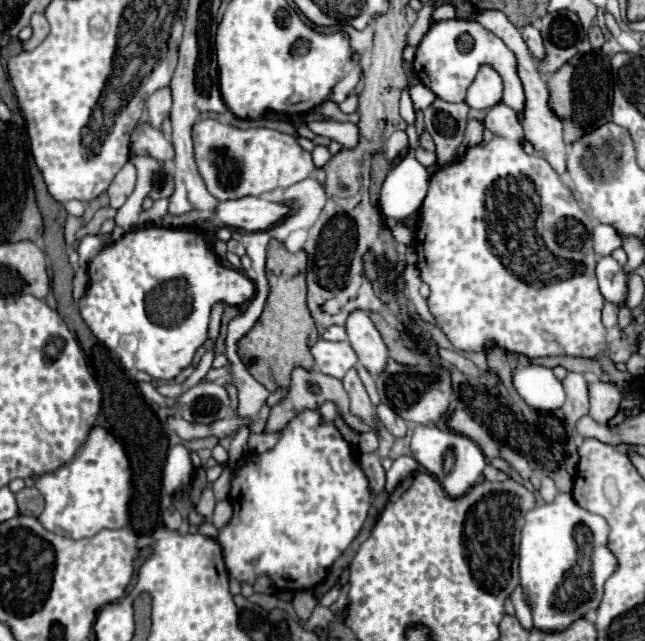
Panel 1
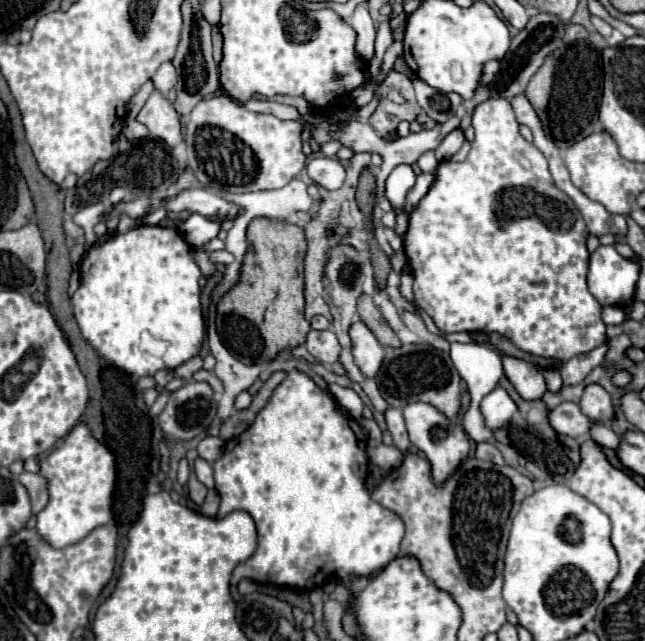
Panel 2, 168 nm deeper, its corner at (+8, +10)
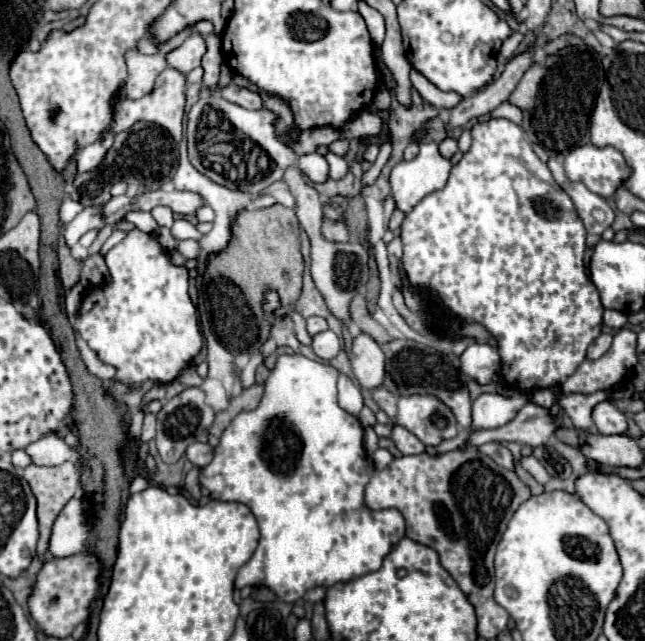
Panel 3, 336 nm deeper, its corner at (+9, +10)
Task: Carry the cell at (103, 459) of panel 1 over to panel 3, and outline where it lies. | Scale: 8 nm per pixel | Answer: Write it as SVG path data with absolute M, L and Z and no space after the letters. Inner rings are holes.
M76 494L54 522L50 538L50 554L54 558L78 554L82 546L86 546L86 526L82 526L82 506L78 506L78 498L82 498L82 494Z

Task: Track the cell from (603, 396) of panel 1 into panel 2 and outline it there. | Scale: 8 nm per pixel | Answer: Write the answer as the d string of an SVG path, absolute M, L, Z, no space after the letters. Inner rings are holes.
M589 384L585 386L583 398L579 402L583 414L587 414L595 422L609 422L613 418L613 404L605 388L599 384Z

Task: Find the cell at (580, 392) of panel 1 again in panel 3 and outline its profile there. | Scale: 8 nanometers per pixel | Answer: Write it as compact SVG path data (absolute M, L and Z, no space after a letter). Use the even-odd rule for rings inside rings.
M600 334L590 346L588 346L588 358L600 358L612 344L612 334Z

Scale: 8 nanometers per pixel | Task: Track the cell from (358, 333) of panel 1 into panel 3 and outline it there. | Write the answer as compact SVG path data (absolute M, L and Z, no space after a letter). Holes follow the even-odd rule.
M358 334L350 352L352 372L362 388L374 390L384 382L384 354L380 346L366 334Z

